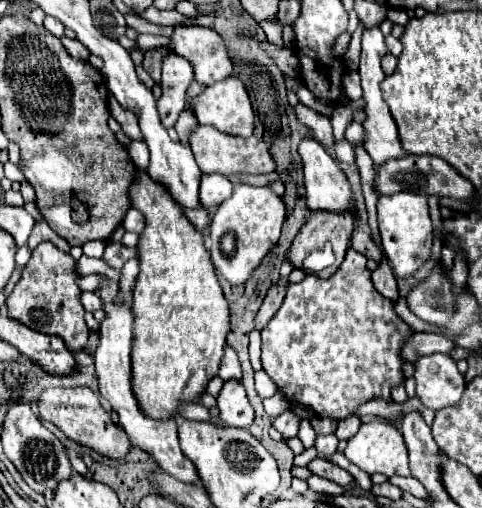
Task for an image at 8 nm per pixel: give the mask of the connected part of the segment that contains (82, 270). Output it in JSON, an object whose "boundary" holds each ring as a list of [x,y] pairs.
{"boundary":[[[82,256],[76,262],[76,271],[80,276],[89,274],[98,274],[104,276],[104,284],[100,284],[100,288],[96,290],[96,294],[102,300],[102,310],[106,312],[106,318],[100,322],[98,328],[98,348],[94,352],[94,360],[96,360],[96,378],[100,382],[100,394],[110,402],[110,406],[118,412],[120,416],[120,424],[126,430],[128,438],[140,446],[142,450],[146,450],[156,462],[158,466],[174,476],[176,480],[182,480],[186,484],[196,484],[198,482],[198,472],[194,468],[194,464],[182,454],[180,444],[178,444],[178,424],[176,420],[168,420],[168,422],[160,422],[160,420],[150,420],[148,416],[144,416],[138,408],[138,400],[132,394],[132,384],[130,384],[130,348],[132,348],[132,310],[130,310],[130,302],[116,302],[116,294],[120,290],[120,270],[108,266],[104,260],[96,260],[96,258],[86,258]]]}

